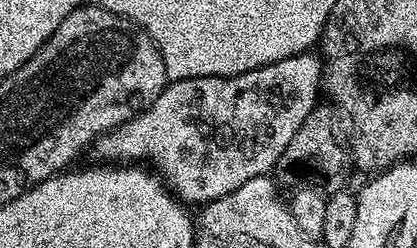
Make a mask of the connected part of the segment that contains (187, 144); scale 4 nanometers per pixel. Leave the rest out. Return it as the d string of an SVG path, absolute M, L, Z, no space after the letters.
M306 52L296 54L287 60L279 60L275 64L267 64L263 68L255 68L251 72L236 74L230 78L179 78L168 83L163 93L151 103L143 112L139 112L131 120L119 124L114 130L107 130L95 142L98 159L109 164L148 164L163 179L166 186L173 191L182 203L197 202L204 204L214 202L247 184L247 180L266 177L276 167L279 156L283 156L283 148L291 144L291 136L299 132L299 124L307 120L307 116L318 105L319 87L321 86L321 59L316 53Z

